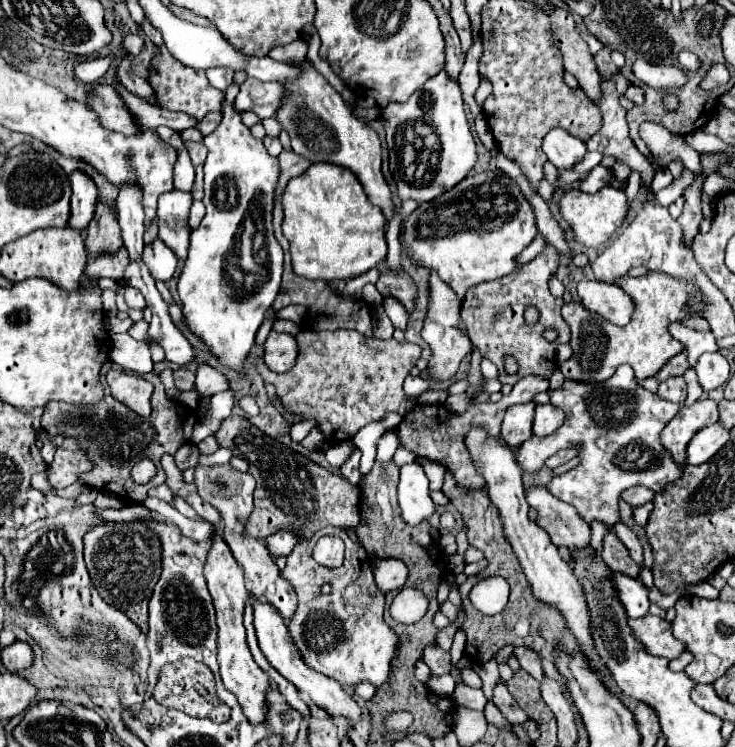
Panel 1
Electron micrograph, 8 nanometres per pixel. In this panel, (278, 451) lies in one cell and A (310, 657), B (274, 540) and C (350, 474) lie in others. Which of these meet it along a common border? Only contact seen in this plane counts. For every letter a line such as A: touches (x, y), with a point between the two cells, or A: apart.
A: touches (322, 530)
B: touches (282, 528)
C: touches (347, 480)

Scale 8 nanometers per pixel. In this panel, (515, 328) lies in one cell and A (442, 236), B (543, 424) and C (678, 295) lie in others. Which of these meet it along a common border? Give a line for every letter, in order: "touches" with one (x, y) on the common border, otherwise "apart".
A: touches (487, 280)
B: apart
C: touches (565, 321)

